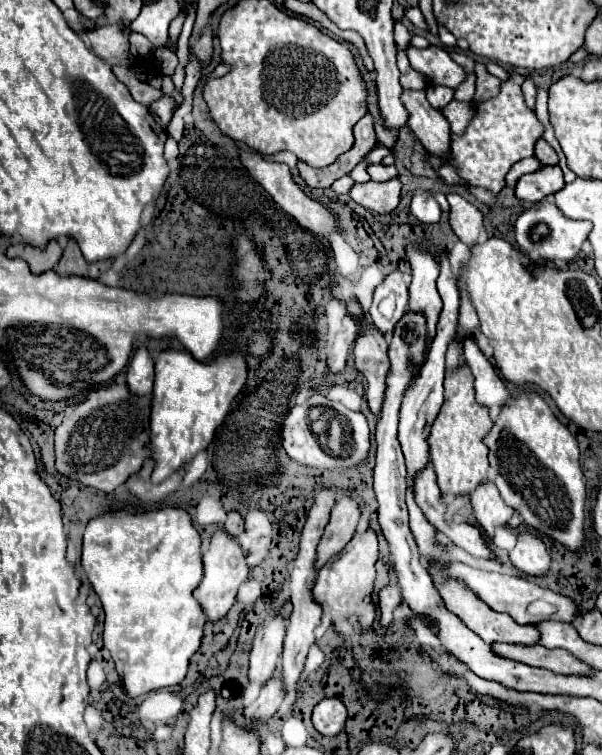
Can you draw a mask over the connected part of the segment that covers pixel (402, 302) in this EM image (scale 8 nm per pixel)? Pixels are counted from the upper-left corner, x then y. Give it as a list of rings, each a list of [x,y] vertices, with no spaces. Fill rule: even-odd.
[[[397,270],[391,272],[375,290],[369,314],[373,316],[375,328],[387,336],[395,330],[395,324],[407,312],[407,284],[405,276]]]

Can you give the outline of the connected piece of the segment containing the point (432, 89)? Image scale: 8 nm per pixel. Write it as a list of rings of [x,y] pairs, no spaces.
[[[427,86],[427,100],[433,108],[443,110],[453,100],[455,90],[449,90],[447,86]]]

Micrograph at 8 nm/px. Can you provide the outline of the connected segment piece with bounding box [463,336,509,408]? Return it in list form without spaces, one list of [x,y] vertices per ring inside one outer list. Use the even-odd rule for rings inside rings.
[[[471,336],[463,338],[463,356],[473,370],[475,376],[475,392],[477,402],[491,408],[491,406],[503,406],[509,400],[509,392],[497,374],[493,362],[479,350],[475,340]]]

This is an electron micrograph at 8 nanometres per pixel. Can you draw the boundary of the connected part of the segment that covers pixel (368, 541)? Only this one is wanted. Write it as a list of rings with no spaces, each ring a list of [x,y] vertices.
[[[367,528],[365,532],[355,534],[353,540],[319,570],[317,584],[313,588],[313,596],[321,604],[323,612],[333,614],[333,624],[341,636],[353,634],[353,626],[349,624],[351,614],[359,616],[363,630],[367,630],[375,620],[377,604],[373,602],[373,584],[375,584],[375,576],[377,576],[377,572],[375,572],[377,560],[379,560],[377,534],[375,534],[375,530]]]

